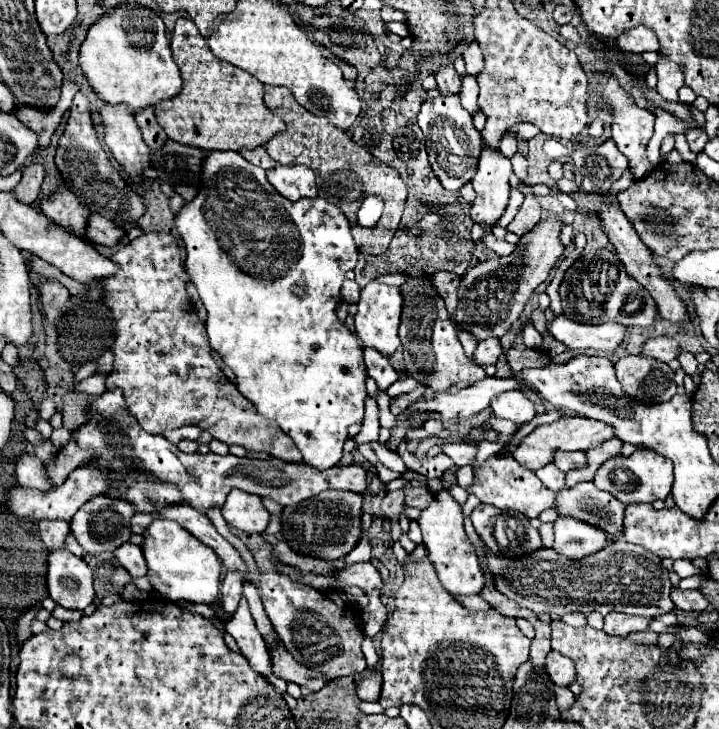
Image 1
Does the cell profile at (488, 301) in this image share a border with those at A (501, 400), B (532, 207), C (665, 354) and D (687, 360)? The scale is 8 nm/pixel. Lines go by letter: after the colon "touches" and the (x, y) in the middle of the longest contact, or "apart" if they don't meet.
A: apart
B: touches (529, 230)
C: apart
D: apart

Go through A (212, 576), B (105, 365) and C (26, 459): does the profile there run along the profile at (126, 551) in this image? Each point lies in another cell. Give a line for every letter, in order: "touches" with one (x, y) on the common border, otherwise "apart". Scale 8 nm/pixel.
A: touches (144, 560)
B: apart
C: apart

